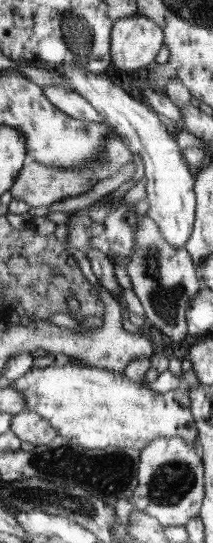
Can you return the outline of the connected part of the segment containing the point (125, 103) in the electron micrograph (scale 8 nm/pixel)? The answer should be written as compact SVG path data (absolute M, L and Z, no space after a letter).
M73 64L60 65L55 69L75 93L82 95L97 111L103 115L105 122L114 129L115 134L123 140L123 144L133 153L141 157L145 168L147 203L146 215L153 219L160 229L165 241L173 248L184 248L190 239L196 212L196 193L194 180L188 163L182 157L171 125L150 106L134 99L131 94L115 84L103 74L94 74L89 70Z

